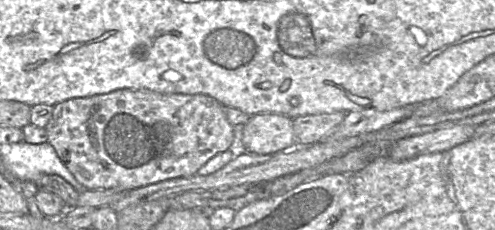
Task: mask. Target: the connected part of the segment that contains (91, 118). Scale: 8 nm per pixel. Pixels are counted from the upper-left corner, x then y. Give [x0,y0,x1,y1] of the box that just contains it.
[45,89,240,191]

